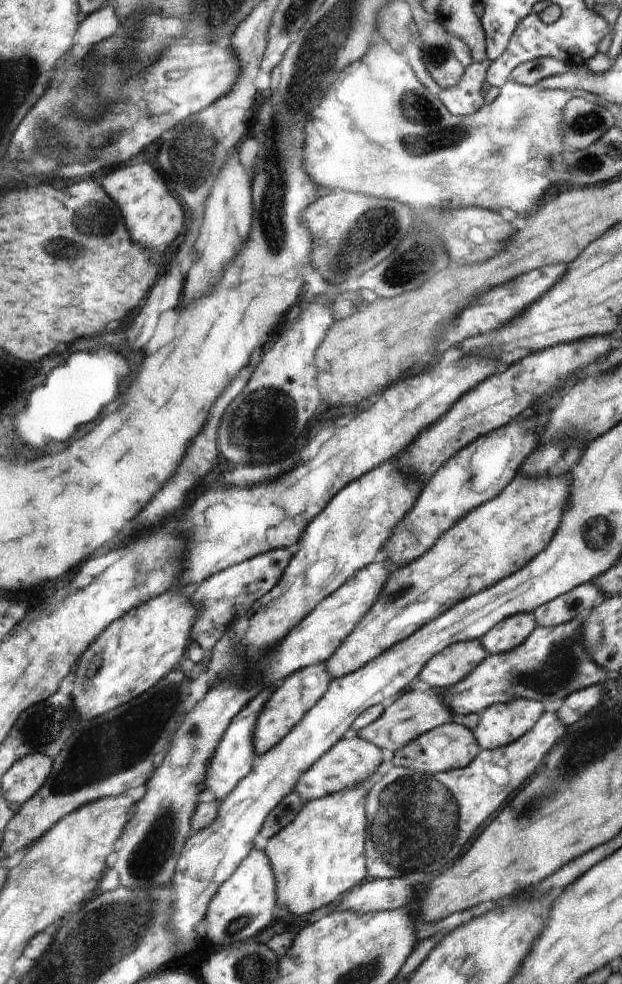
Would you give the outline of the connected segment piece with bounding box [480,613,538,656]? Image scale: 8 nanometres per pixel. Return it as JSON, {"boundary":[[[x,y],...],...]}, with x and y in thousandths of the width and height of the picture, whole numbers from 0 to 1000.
{"boundary":[[[833,623],[804,631],[772,649],[772,652],[777,653],[785,667],[815,664],[839,655],[863,636],[859,624]]]}

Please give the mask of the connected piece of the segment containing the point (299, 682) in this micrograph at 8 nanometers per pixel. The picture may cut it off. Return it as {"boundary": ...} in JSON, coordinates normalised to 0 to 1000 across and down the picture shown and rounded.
{"boundary":[[[511,674],[494,677],[479,684],[469,684],[450,693],[450,697],[436,705],[434,711],[416,726],[410,742],[410,761],[415,767],[447,757],[466,742],[474,740],[476,735],[521,707],[534,690],[537,689],[527,683],[524,674]]]}

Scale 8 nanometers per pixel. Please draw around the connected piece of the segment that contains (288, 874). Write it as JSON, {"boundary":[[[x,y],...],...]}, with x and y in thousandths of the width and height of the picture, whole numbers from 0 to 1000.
{"boundary":[[[622,769],[608,778],[605,789],[582,797],[494,815],[466,837],[429,854],[424,864],[441,881],[449,918],[463,921],[465,929],[498,929],[588,892],[588,874],[582,870],[582,848],[588,852],[585,815],[601,796],[629,780]]]}

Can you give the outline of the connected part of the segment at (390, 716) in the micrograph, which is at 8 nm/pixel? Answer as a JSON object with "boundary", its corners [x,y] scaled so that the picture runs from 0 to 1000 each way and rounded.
{"boundary":[[[688,700],[683,702],[650,703],[645,708],[633,712],[614,728],[608,729],[595,737],[574,744],[574,748],[598,756],[603,756],[624,768],[659,756],[670,748],[678,748],[703,738],[728,735],[733,730],[732,723],[725,722],[715,712],[714,700]]]}

